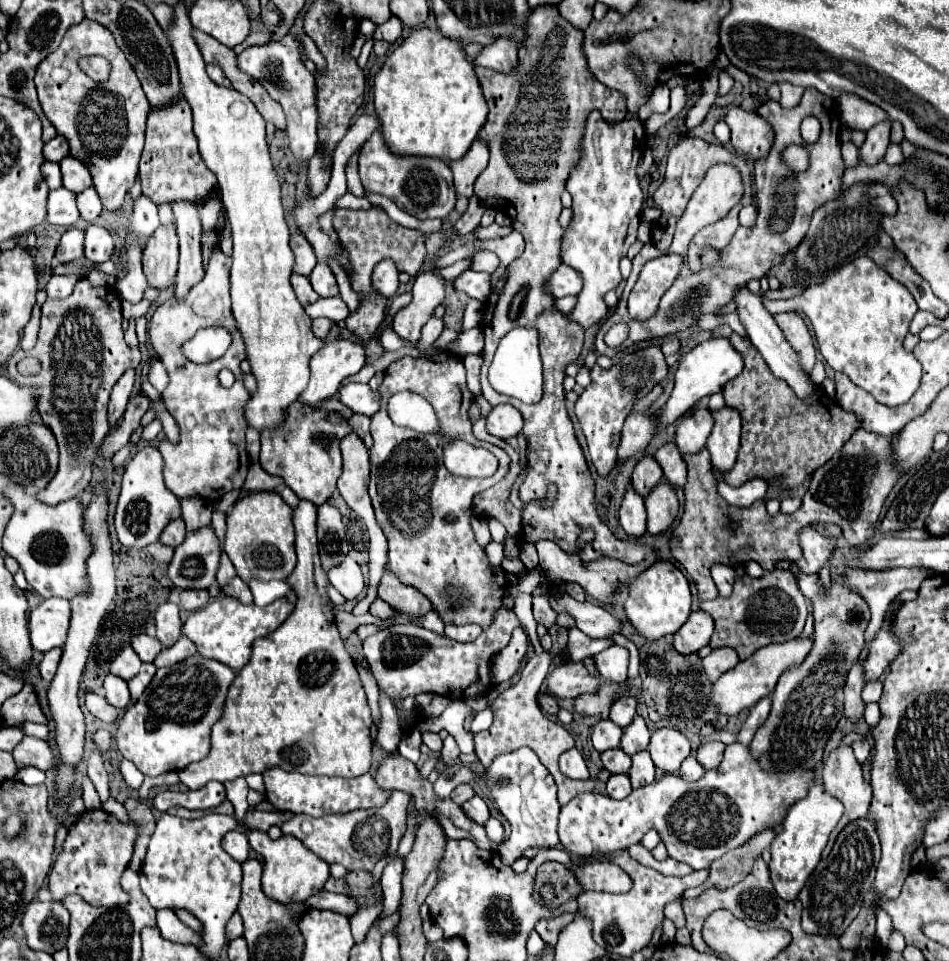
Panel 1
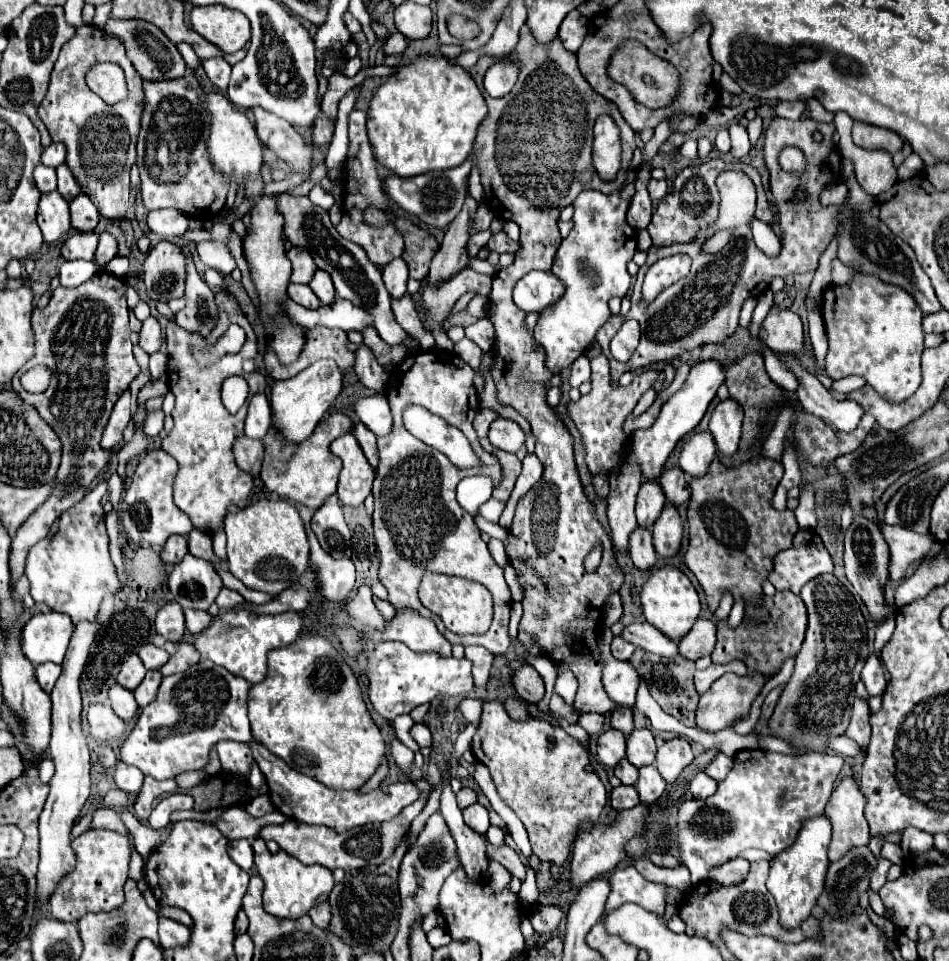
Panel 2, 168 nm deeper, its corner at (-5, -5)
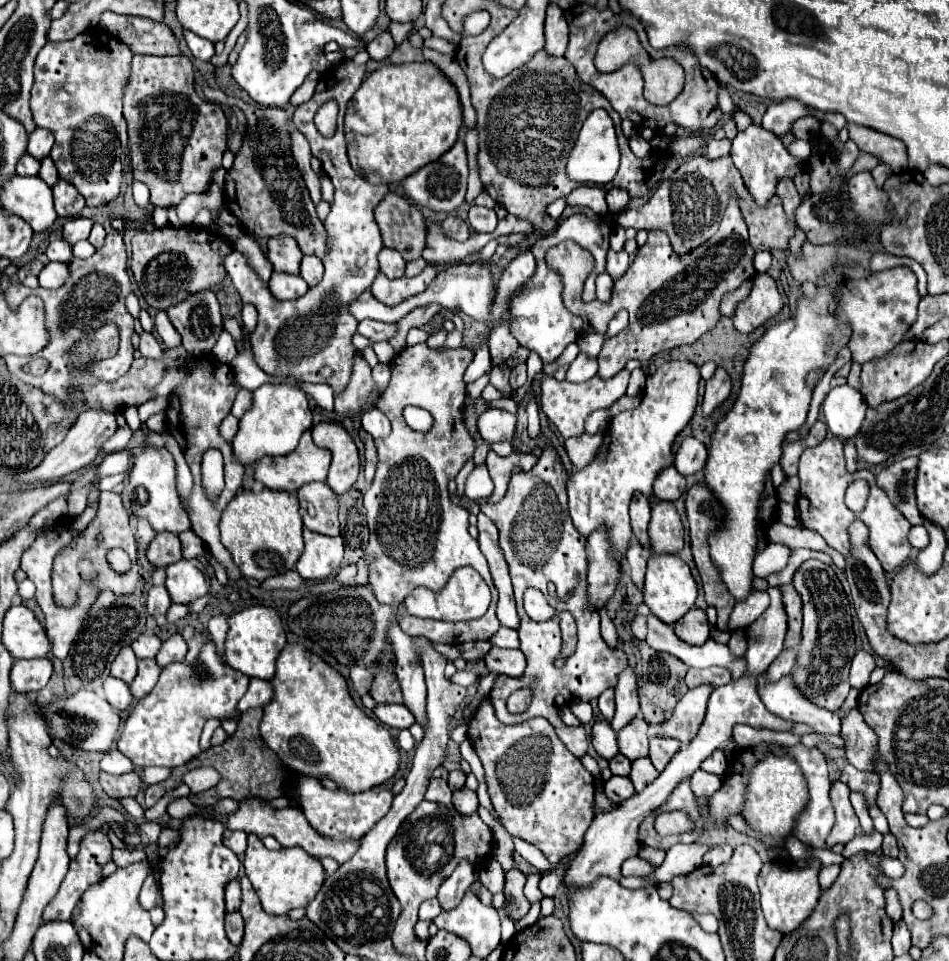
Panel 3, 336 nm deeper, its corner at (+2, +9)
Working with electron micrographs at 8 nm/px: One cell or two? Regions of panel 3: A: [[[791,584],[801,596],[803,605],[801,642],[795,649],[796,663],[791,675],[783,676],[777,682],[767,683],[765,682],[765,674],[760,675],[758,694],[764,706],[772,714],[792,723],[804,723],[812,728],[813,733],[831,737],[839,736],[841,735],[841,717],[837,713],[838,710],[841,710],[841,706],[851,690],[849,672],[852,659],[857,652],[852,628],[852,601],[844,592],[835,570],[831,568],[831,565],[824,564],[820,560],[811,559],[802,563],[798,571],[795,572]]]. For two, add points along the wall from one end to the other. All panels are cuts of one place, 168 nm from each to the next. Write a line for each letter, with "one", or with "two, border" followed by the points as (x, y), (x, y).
A: two, border (791, 675), (792, 683), (807, 699), (813, 704), (830, 709), (836, 713)

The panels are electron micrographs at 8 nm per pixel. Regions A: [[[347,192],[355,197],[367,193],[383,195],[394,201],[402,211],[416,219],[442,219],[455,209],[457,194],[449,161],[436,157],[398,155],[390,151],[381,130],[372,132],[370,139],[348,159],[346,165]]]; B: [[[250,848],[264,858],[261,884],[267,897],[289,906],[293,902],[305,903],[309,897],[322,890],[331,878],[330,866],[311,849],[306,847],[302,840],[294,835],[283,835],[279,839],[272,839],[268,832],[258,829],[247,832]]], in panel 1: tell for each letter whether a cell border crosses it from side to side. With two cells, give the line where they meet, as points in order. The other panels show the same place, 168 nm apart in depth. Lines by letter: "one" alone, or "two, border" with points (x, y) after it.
A: two, border (360, 149), (356, 170), (361, 185), (366, 191)
B: one

